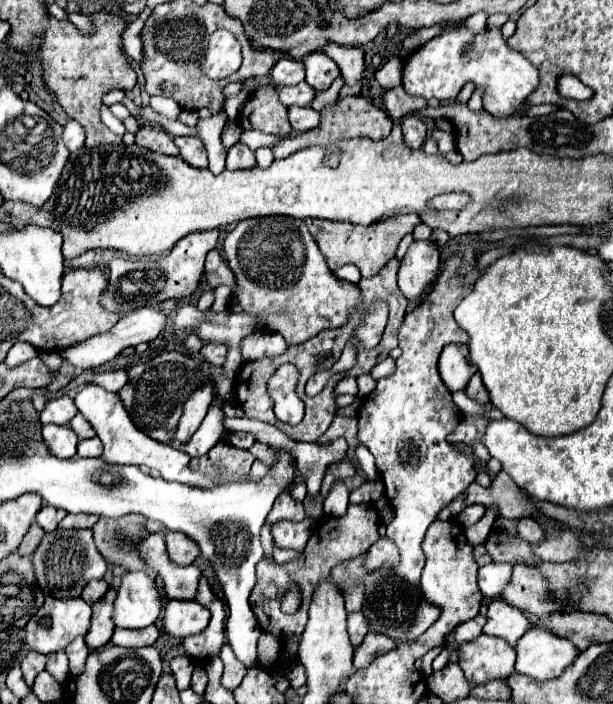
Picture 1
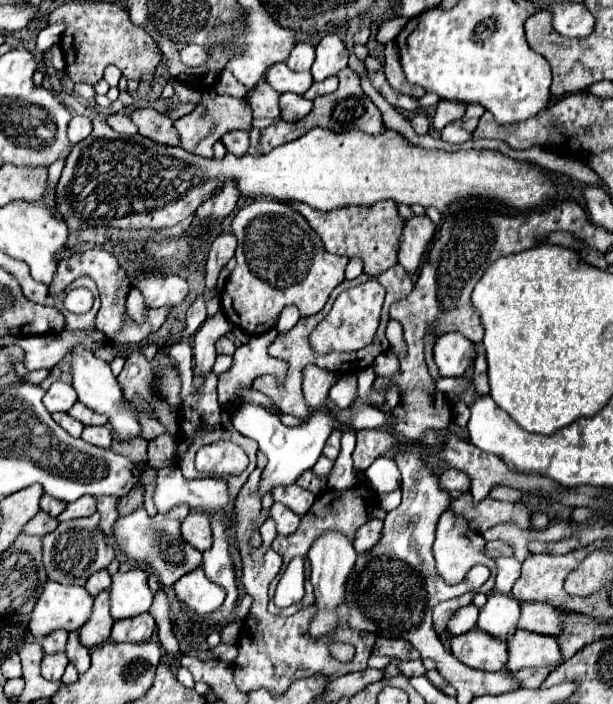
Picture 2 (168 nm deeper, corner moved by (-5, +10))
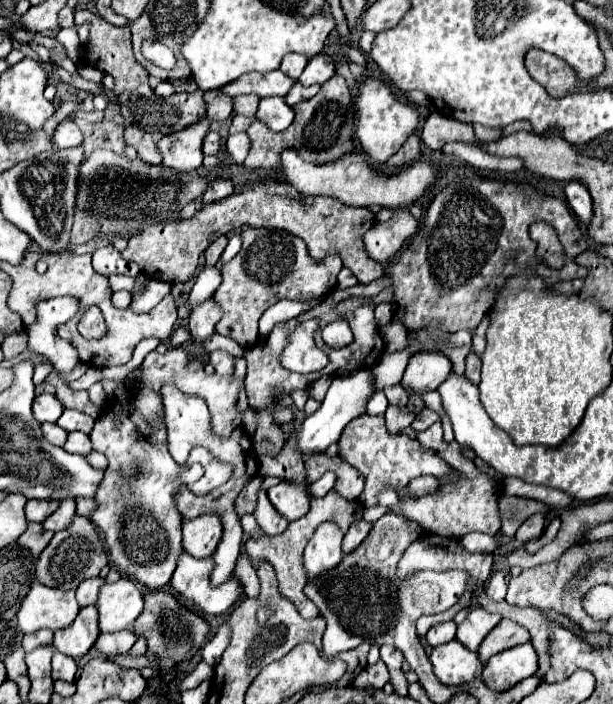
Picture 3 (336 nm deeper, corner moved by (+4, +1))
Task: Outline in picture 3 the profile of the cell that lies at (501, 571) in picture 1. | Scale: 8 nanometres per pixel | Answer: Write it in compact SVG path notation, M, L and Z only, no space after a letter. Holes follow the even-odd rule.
M497 571L497 573L491 577L485 593L487 593L487 597L491 597L493 601L503 601L503 599L505 599L507 579L505 579L505 573L503 573L503 571Z

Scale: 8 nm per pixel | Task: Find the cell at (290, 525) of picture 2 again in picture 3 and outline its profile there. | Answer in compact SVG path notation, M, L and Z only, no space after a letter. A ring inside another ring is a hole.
M263 487L257 491L257 507L255 507L253 515L259 523L259 527L263 529L263 533L267 533L267 535L281 535L289 525L289 521L285 517L281 517L281 513L277 513L277 509L273 509L273 505L267 497L267 491Z

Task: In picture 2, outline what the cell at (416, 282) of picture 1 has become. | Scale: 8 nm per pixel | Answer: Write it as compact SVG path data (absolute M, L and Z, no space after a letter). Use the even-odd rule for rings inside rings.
M414 216L406 220L400 250L398 250L398 264L406 270L408 276L412 276L424 258L424 252L428 250L428 244L432 242L436 234L436 226L428 216Z

